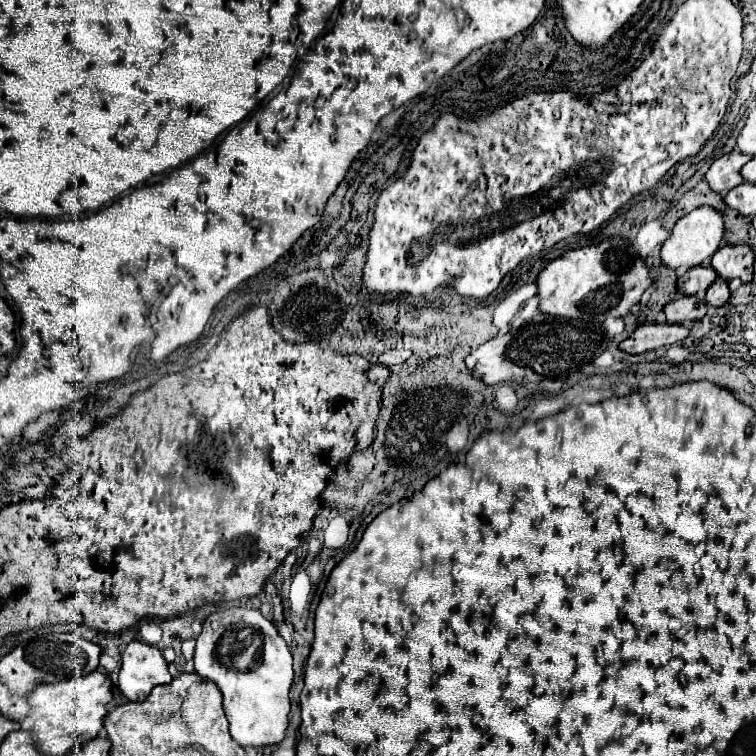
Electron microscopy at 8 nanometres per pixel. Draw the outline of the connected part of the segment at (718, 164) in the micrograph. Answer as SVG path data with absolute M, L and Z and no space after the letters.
M731 151L723 157L719 157L707 171L709 187L717 193L727 193L733 187L743 183L741 167L751 159L751 155L743 155L741 151Z

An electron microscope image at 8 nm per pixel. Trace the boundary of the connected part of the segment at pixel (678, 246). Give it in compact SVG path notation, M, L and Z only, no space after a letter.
M709 205L697 207L695 211L683 215L675 223L671 237L663 243L661 259L667 267L677 269L677 271L685 271L685 269L691 269L697 265L707 265L711 261L711 255L719 249L719 243L723 239L723 231L725 231L725 221L723 221L721 211L717 211Z

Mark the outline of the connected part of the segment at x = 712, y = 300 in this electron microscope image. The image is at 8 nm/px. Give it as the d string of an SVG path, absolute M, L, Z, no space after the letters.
M715 279L715 283L707 289L707 295L705 295L705 303L707 305L715 305L715 307L721 307L729 301L729 283L725 279Z

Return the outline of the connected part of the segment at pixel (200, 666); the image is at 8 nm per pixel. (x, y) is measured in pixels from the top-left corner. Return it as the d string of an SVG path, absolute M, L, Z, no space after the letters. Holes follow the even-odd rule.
M231 607L211 613L197 637L195 673L211 679L221 695L229 719L231 737L243 747L277 745L285 739L287 715L291 709L289 687L293 681L291 653L275 625L255 609ZM249 649L249 667L239 667L235 659Z

